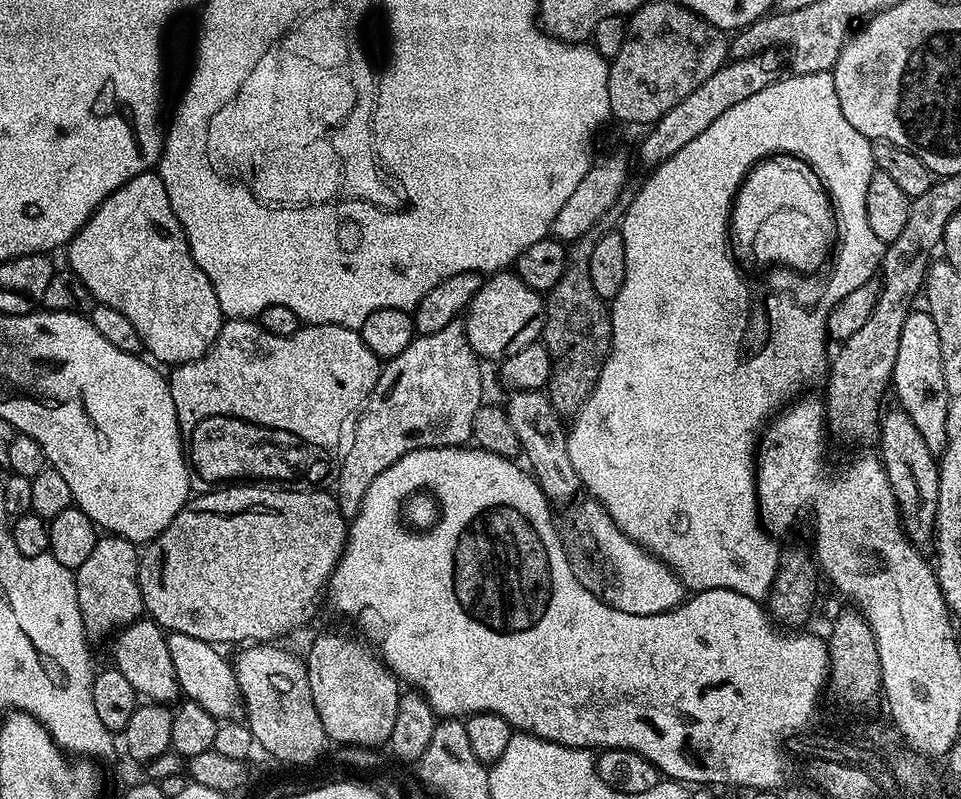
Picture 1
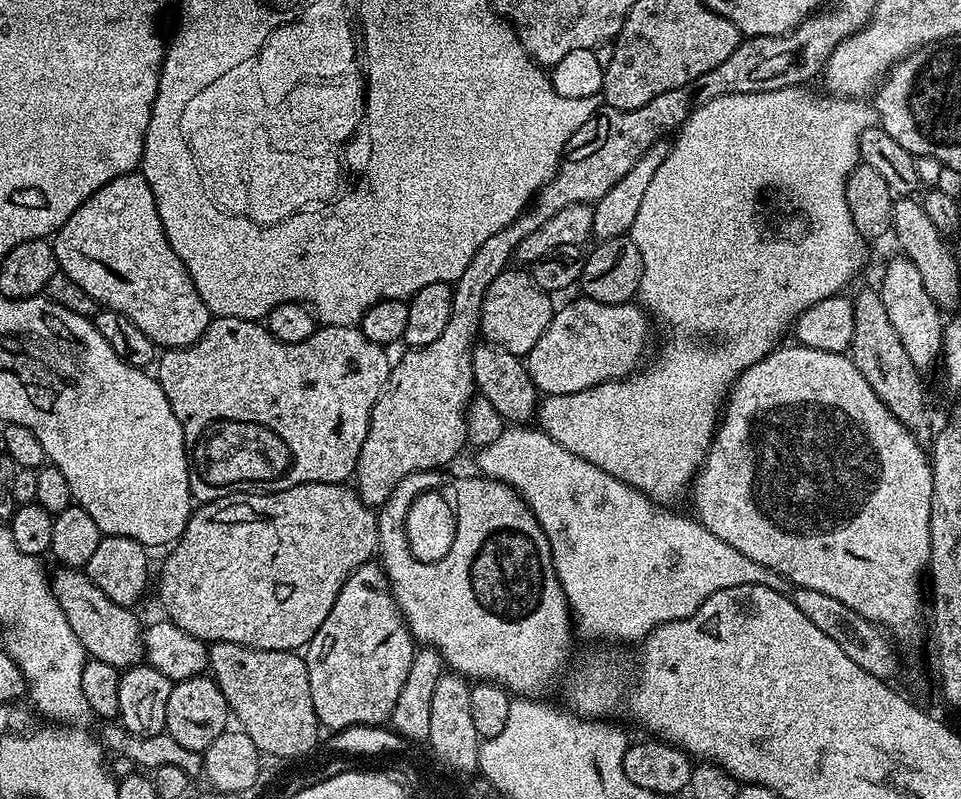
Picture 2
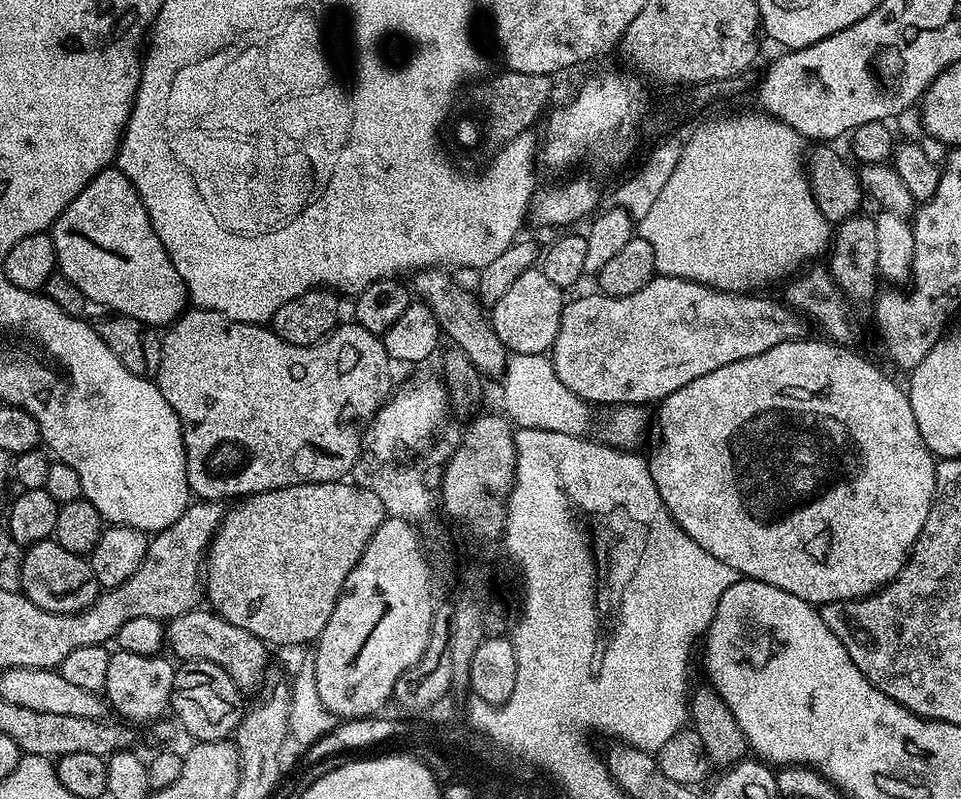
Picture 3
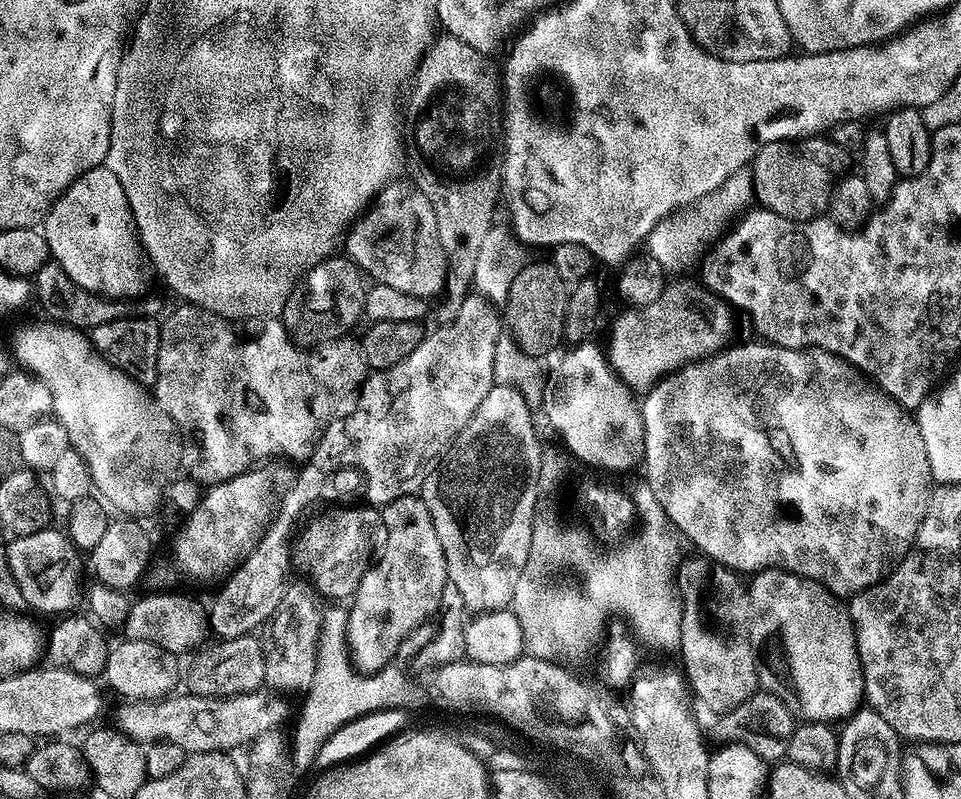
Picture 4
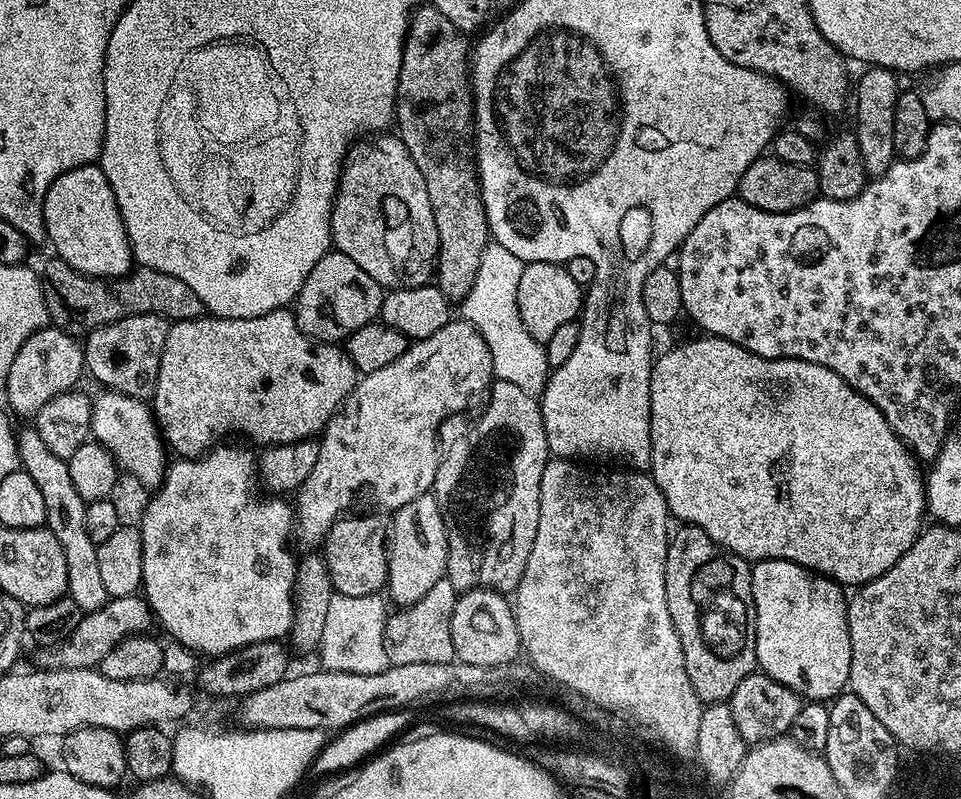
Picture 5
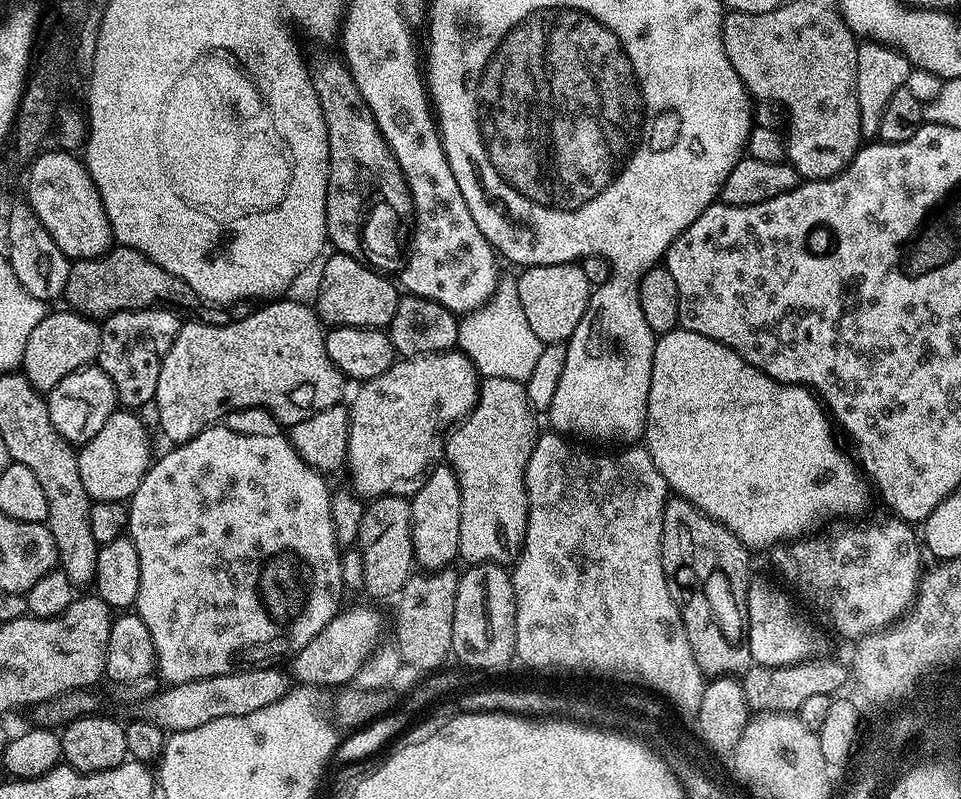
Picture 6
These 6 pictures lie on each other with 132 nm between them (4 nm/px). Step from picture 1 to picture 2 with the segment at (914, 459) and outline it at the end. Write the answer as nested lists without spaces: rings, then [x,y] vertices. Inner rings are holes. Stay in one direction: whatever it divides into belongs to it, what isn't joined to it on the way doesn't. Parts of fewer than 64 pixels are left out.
[[[875,287],[864,288],[852,300],[854,306],[854,338],[850,355],[854,366],[862,370],[862,378],[870,382],[878,398],[910,430],[913,436],[921,442],[933,439],[934,427],[928,417],[928,396],[924,393],[924,384],[920,381],[921,369],[910,362],[910,354],[906,354],[898,330],[894,330],[894,322],[886,315],[886,306],[882,306],[882,298]]]

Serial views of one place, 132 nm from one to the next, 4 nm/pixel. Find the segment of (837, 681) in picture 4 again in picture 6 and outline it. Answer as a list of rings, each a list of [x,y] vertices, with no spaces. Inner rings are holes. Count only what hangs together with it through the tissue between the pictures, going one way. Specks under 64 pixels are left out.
[[[749,579],[748,582],[748,641],[753,661],[762,667],[790,667],[804,661],[811,661],[820,648],[816,628],[792,605],[793,597],[783,592],[768,580]]]

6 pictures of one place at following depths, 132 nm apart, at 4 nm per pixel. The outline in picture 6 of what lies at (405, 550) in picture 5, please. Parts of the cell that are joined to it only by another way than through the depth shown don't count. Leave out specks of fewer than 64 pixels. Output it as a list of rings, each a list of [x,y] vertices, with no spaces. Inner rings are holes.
[[[437,466],[410,500],[412,506],[412,555],[428,572],[449,567],[460,555],[460,487],[452,469]]]

